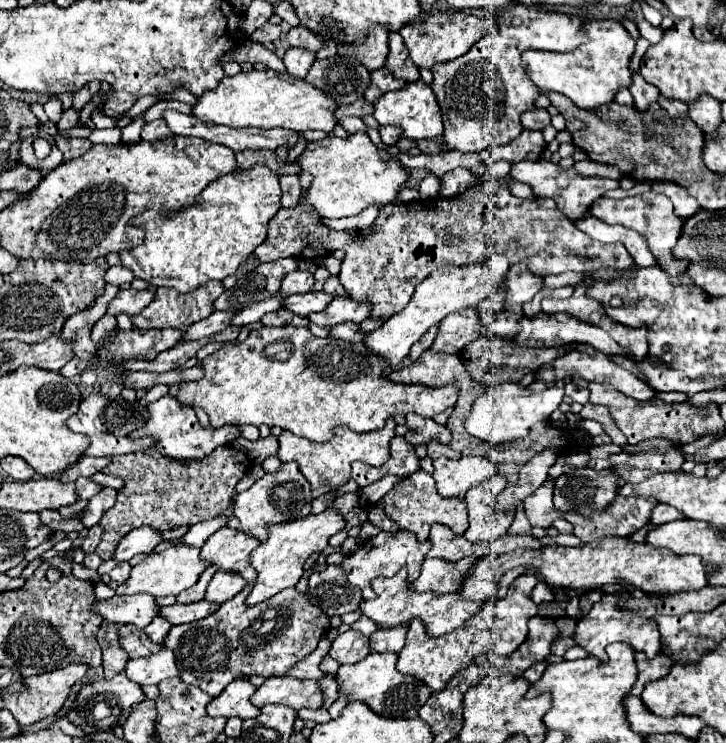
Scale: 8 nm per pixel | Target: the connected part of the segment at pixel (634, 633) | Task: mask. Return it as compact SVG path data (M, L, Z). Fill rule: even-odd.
M612 593L612 595L604 595L598 603L594 603L594 607L590 609L590 615L580 619L576 625L576 633L574 633L576 643L580 647L584 647L590 655L600 657L602 661L606 661L604 649L612 641L624 641L624 643L632 645L634 651L646 653L648 659L654 659L656 655L660 655L662 641L660 641L660 631L656 629L656 619L646 619L646 617L640 617L636 613L626 613L618 607L618 601L620 601L620 593ZM638 623L652 623L652 627L638 625Z

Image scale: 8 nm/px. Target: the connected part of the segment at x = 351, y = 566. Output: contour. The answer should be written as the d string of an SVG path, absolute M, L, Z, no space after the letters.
M398 529L398 531L394 531L394 533L382 531L382 533L378 533L376 537L364 541L354 553L350 553L350 555L342 561L342 567L344 567L346 575L348 575L348 581L350 581L352 585L356 585L356 587L362 589L364 599L372 599L374 593L372 593L370 583L372 583L374 577L380 577L380 575L382 575L382 577L392 577L392 575L396 575L404 565L408 565L408 579L410 579L410 581L416 581L418 575L420 575L422 563L424 563L424 559L426 559L426 553L430 551L430 547L432 547L430 541L422 541L422 543L420 543L420 541L416 539L416 535L410 533L410 531L404 531L404 529Z

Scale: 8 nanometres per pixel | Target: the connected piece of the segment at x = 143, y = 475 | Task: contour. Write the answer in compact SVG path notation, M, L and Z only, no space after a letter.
M228 445L214 449L214 453L210 453L202 461L190 463L172 461L162 453L156 453L154 447L114 457L104 473L122 477L126 485L118 491L116 505L108 509L100 519L102 541L96 547L96 553L104 561L112 559L114 547L120 543L120 537L142 525L152 525L158 531L168 531L220 515L234 495L234 485L246 475L248 463L250 459L242 451L236 451Z

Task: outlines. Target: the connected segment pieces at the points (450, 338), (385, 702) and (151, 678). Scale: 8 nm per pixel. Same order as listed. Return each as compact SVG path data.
M464 309L464 313L452 313L452 317L440 321L438 337L432 349L456 355L464 345L480 337L480 333L482 333L482 319L478 309Z
M370 653L366 659L354 665L340 665L336 681L350 701L364 701L374 713L382 717L418 717L418 711L432 695L432 689L428 689L428 685L416 677L404 673L400 675L396 661L396 653Z
M162 647L152 657L130 659L126 665L126 675L138 685L158 685L168 677L178 677L178 665L172 649Z

